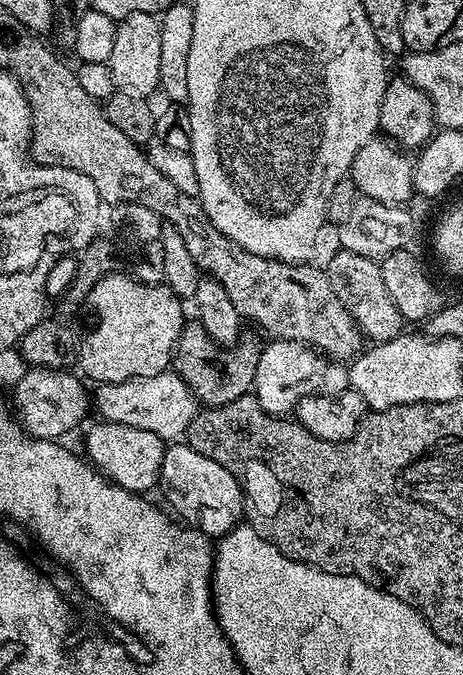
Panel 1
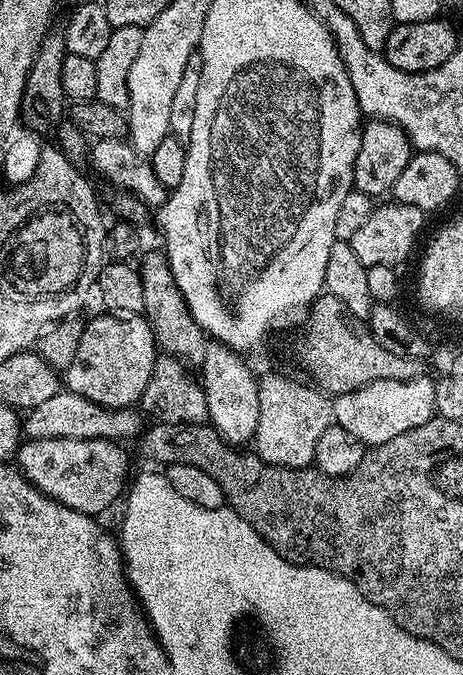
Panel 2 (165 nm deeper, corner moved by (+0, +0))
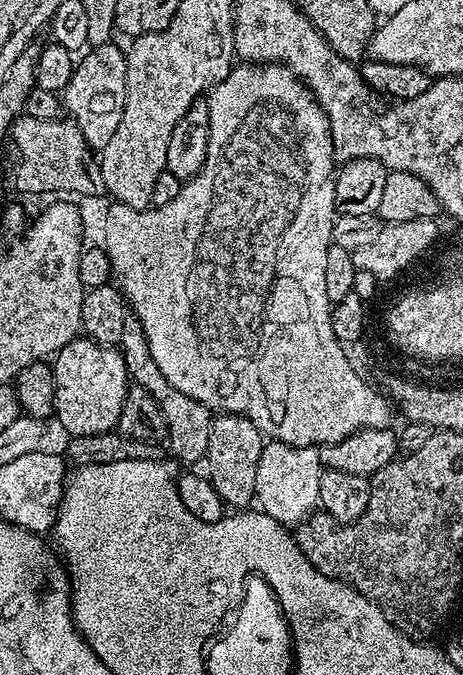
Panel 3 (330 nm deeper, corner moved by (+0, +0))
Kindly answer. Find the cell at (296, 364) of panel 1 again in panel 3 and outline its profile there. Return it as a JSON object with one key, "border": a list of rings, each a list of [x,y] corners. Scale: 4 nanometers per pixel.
{"border":[[[269,439],[262,450],[262,458],[258,458],[258,482],[256,483],[255,503],[272,520],[280,524],[299,526],[317,511],[320,503],[320,448],[295,448],[292,444],[283,444],[280,440]]]}

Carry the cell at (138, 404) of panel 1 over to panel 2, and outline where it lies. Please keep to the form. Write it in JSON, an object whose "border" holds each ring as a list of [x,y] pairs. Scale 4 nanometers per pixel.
{"border":[[[62,390],[54,394],[42,406],[27,409],[22,420],[22,432],[27,439],[41,440],[42,438],[90,438],[91,440],[115,440],[125,442],[133,436],[139,437],[142,432],[142,416],[135,407],[103,408],[90,398],[82,398],[78,394]]]}

